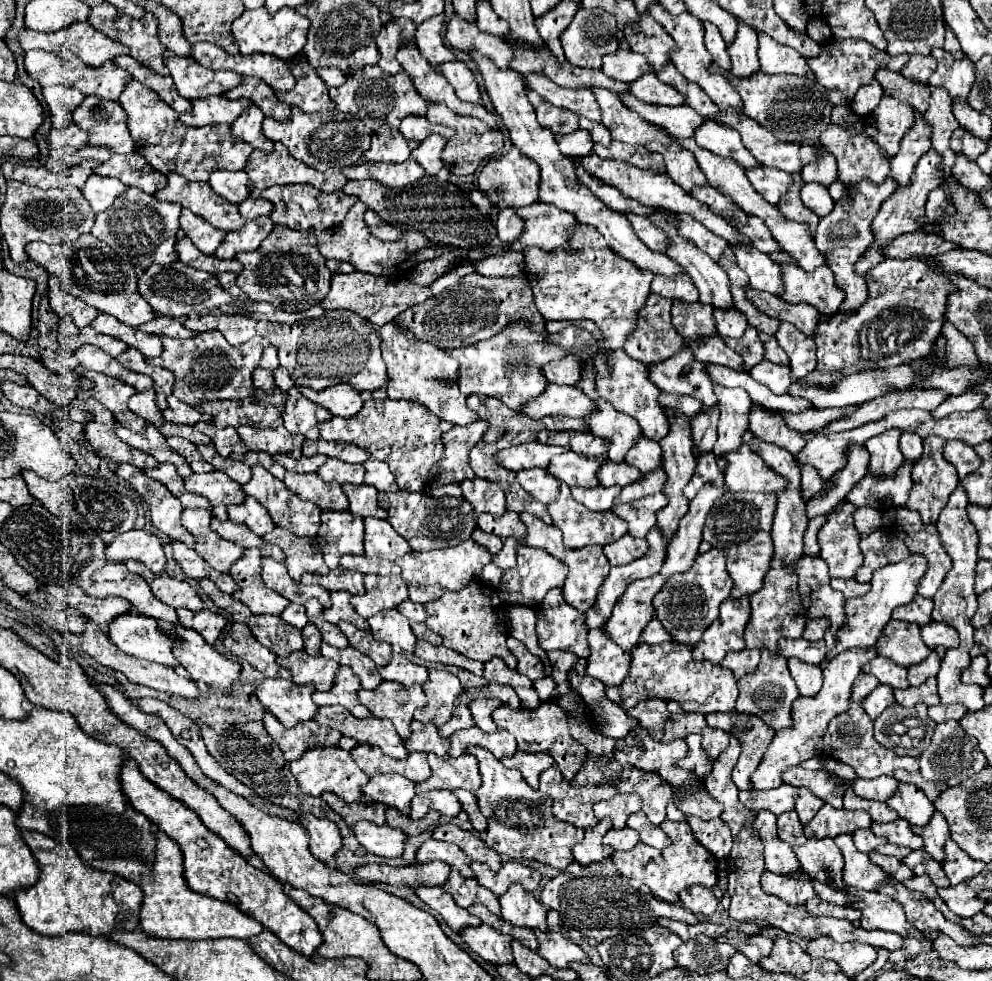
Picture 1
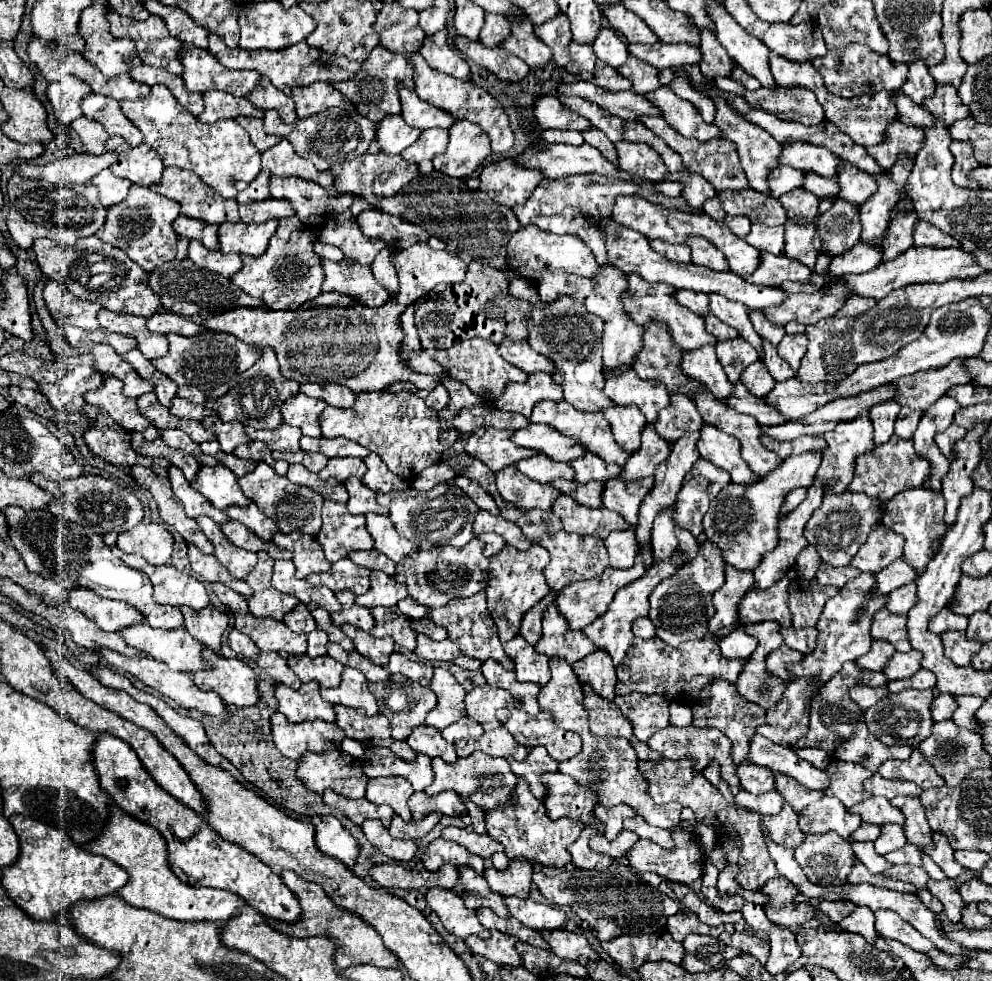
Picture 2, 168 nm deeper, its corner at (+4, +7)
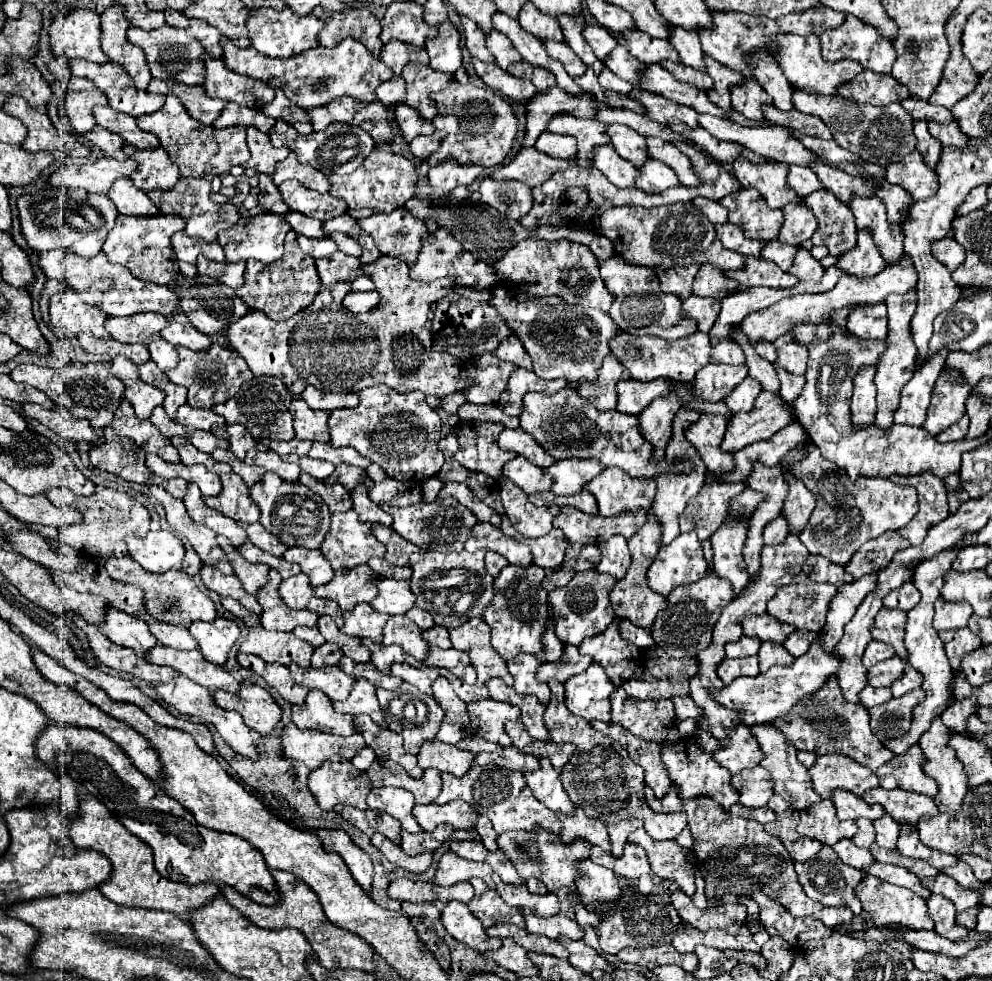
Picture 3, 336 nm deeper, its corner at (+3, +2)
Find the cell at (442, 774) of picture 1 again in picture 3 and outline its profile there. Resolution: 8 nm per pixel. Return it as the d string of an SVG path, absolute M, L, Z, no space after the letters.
M473 766L465 776L455 778L453 774L441 774L443 778L443 790L439 798L435 800L437 804L447 804L451 800L465 800L473 810L477 810L481 816L491 818L497 834L503 834L507 830L525 830L525 832L537 832L537 828L547 830L555 834L557 838L561 836L561 822L559 818L547 810L533 794L531 788L527 786L523 772L513 772L503 766Z

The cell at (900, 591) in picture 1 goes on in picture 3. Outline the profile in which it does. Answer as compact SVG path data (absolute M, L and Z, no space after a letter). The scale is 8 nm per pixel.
M813 642L811 650L799 656L793 666L787 666L787 668L773 666L771 670L757 674L755 678L737 678L735 682L731 682L721 690L709 690L709 694L717 704L729 710L735 710L739 714L739 720L745 726L753 726L759 722L771 722L773 718L787 714L787 710L791 710L791 706L795 706L799 698L819 690L819 686L823 686L823 682L827 682L827 678L835 674L837 666L839 666L839 660L833 654L823 652L819 644Z

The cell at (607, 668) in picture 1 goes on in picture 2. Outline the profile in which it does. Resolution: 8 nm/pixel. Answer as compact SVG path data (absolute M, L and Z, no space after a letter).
M596 649L582 661L572 665L576 669L580 683L590 683L600 697L608 701L614 699L614 685L616 685L616 667L610 661L610 655L604 649Z

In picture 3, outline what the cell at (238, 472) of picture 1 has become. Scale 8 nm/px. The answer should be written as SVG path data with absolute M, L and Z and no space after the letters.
M235 460L231 466L233 466L233 472L239 474L247 486L257 484L257 482L263 478L263 474L267 472L263 466L247 466L247 464L241 462L241 460Z

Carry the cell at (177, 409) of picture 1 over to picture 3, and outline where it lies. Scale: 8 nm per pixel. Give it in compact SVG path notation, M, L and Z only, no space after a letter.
M183 404L177 412L175 422L183 424L183 426L191 426L191 428L199 428L199 430L211 430L213 424L225 424L225 420L215 414L213 410L201 410L201 408L191 408L187 404Z

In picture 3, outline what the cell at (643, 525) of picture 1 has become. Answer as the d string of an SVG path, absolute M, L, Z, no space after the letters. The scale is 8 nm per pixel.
M605 468L583 490L595 496L601 516L615 516L627 510L651 508L655 478L633 478L621 468Z

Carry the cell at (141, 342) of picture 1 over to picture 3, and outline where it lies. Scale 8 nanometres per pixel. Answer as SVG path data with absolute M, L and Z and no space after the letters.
M157 338L153 342L147 344L155 364L161 368L161 370L167 370L167 368L173 368L177 362L179 362L179 356L177 356L177 350L173 344L169 344L167 340L163 338Z

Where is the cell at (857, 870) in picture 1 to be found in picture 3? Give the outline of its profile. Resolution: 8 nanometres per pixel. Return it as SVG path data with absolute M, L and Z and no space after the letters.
M863 878L863 882L855 888L855 894L861 900L863 910L867 912L869 920L877 926L901 924L913 930L933 930L933 922L931 918L927 918L927 902L907 888L891 886L887 882L881 882L879 878Z

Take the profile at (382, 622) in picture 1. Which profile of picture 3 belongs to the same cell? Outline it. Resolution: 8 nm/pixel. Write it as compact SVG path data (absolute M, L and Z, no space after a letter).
M391 616L383 628L383 644L399 644L415 660L425 660L429 654L429 644L423 640L421 630L407 616Z

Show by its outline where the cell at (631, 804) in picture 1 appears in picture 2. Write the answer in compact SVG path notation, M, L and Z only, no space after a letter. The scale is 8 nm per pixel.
M596 805L594 815L604 823L604 835L608 839L614 839L618 835L618 831L622 831L622 821L626 817L634 817L634 809L628 805L616 805L616 807L602 807Z

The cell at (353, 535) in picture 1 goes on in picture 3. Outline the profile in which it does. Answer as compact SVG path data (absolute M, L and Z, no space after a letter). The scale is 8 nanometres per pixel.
M355 510L333 514L321 546L333 570L367 564L373 556L385 556L385 546L373 536L371 522L361 522Z

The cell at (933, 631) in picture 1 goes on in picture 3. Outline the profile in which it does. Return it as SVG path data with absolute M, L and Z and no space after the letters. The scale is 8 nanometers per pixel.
M939 598L935 602L935 630L957 630L965 628L969 616L973 614L967 602L947 602Z

